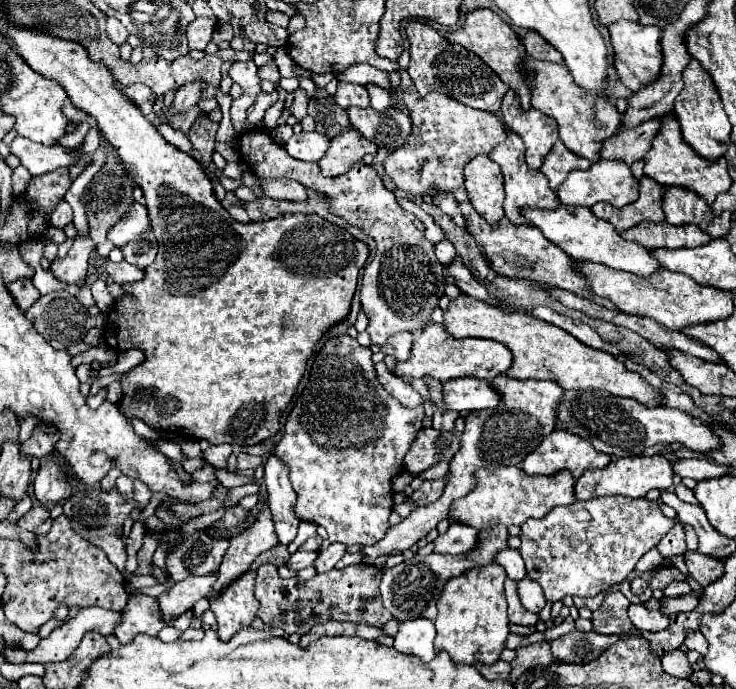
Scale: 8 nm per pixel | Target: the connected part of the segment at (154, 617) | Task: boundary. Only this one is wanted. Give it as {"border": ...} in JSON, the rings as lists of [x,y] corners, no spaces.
{"border":[[[130,596],[128,606],[122,612],[120,624],[114,628],[114,636],[120,644],[128,644],[136,634],[156,636],[166,624],[158,608],[158,600],[152,596]]]}

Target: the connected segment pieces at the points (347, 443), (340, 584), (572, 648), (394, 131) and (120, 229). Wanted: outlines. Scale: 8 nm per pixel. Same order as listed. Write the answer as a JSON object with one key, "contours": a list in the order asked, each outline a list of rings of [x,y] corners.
{"contours":[[[[342,334],[338,338],[330,338],[320,350],[318,354],[314,356],[314,362],[312,362],[312,368],[310,368],[310,376],[308,376],[308,384],[306,388],[302,390],[302,394],[296,398],[294,402],[294,408],[286,420],[286,432],[284,432],[284,438],[278,442],[274,454],[288,464],[290,468],[290,480],[292,480],[292,486],[294,486],[294,492],[298,494],[298,504],[296,504],[296,516],[300,520],[306,520],[306,522],[314,522],[314,524],[320,524],[328,530],[328,540],[330,542],[342,542],[346,546],[352,546],[352,544],[360,544],[360,546],[368,546],[368,544],[376,544],[378,540],[382,540],[390,528],[390,512],[392,512],[392,478],[396,474],[400,474],[400,470],[404,468],[404,456],[406,452],[410,450],[418,430],[422,428],[422,416],[424,416],[424,408],[418,406],[418,408],[404,408],[394,396],[386,394],[384,386],[376,380],[376,374],[374,374],[374,362],[372,362],[372,352],[370,348],[366,346],[360,346],[354,338],[350,338],[348,334]]],[[[262,564],[256,572],[256,598],[260,600],[258,618],[270,628],[282,628],[286,634],[306,634],[312,626],[324,624],[328,620],[338,622],[364,622],[374,628],[384,628],[392,614],[382,606],[380,598],[380,580],[382,570],[376,566],[348,566],[342,570],[330,570],[326,574],[318,574],[310,580],[290,578],[282,580],[274,564]]],[[[572,630],[556,640],[550,642],[552,656],[556,662],[564,664],[588,664],[600,656],[600,652],[606,652],[616,640],[622,640],[624,636],[606,636],[596,632],[580,632]]],[[[348,108],[348,116],[354,128],[374,142],[376,146],[386,146],[388,150],[396,150],[408,142],[412,134],[412,120],[400,108],[386,108],[384,112],[376,112],[372,108]]],[[[134,202],[134,204],[130,206],[130,210],[120,218],[120,222],[116,222],[116,226],[110,228],[110,232],[108,232],[106,238],[108,238],[114,246],[122,248],[126,242],[138,238],[138,236],[140,236],[144,230],[148,230],[148,228],[150,228],[150,220],[148,220],[148,210],[146,210],[146,206]]]]}

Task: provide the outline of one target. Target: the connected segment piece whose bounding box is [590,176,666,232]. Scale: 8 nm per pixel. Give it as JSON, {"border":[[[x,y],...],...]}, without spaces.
{"border":[[[644,176],[640,178],[640,196],[636,202],[624,206],[624,208],[614,208],[606,202],[598,202],[594,204],[590,210],[610,222],[616,232],[628,230],[644,220],[652,220],[652,222],[662,222],[666,216],[662,212],[662,184],[656,184],[656,180]]]}

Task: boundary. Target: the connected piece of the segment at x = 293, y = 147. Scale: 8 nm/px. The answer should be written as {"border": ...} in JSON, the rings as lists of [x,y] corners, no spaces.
{"border":[[[300,132],[300,134],[294,134],[286,142],[284,148],[296,160],[318,162],[326,154],[328,144],[330,144],[330,140],[320,132]]]}

